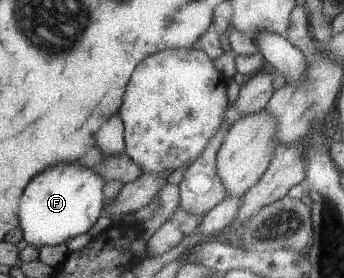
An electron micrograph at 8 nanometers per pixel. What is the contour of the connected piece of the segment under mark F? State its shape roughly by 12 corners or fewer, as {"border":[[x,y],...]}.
{"border":[[77,163],[49,166],[19,198],[22,241],[38,249],[86,233],[104,184]]}

